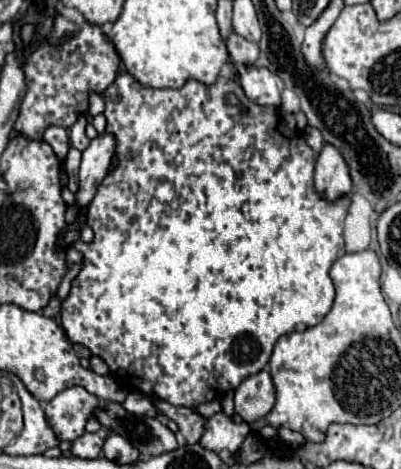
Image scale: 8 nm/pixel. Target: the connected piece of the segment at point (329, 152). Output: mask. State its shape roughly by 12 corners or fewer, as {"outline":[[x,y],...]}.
{"outline":[[336,146],[316,160],[316,190],[328,200],[350,192],[350,170]]}

